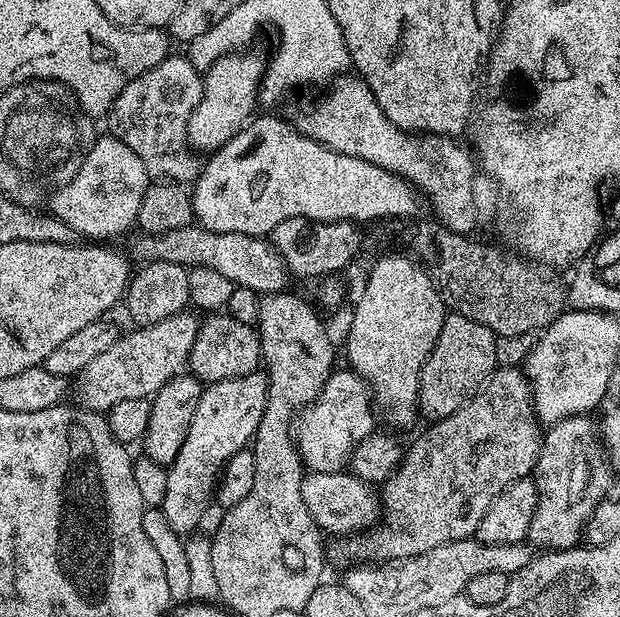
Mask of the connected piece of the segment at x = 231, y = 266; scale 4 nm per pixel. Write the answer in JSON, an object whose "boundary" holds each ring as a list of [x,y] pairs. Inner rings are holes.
{"boundary":[[[193,224],[186,228],[178,228],[174,232],[161,234],[137,233],[132,242],[131,257],[137,263],[169,262],[179,266],[205,266],[214,272],[226,276],[235,286],[250,288],[255,294],[277,294],[289,289],[290,275],[288,265],[282,256],[272,247],[267,237],[242,232],[214,232],[204,226]]]}

